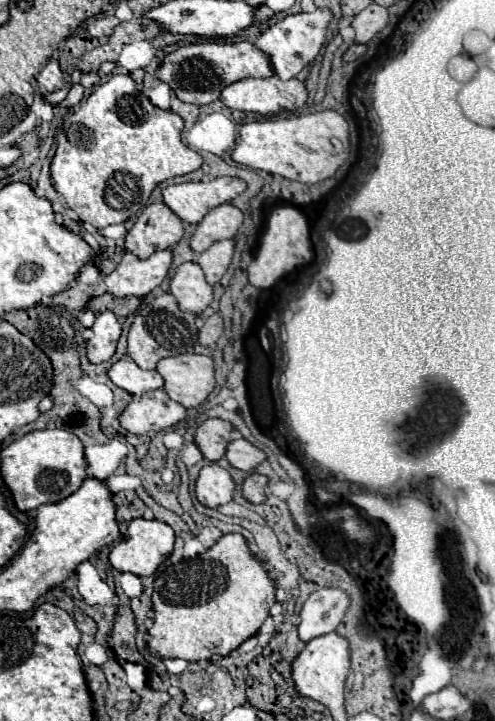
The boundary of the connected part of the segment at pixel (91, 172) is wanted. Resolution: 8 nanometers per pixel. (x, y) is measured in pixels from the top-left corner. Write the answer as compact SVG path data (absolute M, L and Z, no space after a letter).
M115 74L107 82L99 84L91 92L87 102L65 118L63 128L57 134L57 152L51 162L53 186L65 198L67 206L77 212L81 222L89 222L95 228L125 222L147 204L157 184L201 168L201 154L181 142L181 130L181 116L171 110L161 110L153 106L149 98L137 90L135 82L129 76Z

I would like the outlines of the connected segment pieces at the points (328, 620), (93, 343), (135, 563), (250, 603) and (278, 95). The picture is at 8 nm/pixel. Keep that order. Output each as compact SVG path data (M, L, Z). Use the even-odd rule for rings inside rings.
M321 588L313 592L303 608L301 608L301 622L297 626L297 634L301 642L309 642L311 638L335 632L339 626L345 610L349 606L349 598L343 590L337 588Z
M103 312L95 318L93 338L87 342L87 358L91 364L101 364L115 354L117 340L121 336L121 324L113 312Z
M135 518L129 522L127 536L117 546L111 548L109 562L119 572L131 572L135 576L151 576L157 570L157 566L165 558L169 558L169 554L173 550L173 542L175 542L175 532L165 522Z
M225 534L205 554L191 560L181 560L157 574L153 590L155 616L151 628L147 630L147 634L151 636L147 640L147 648L159 658L183 658L187 662L211 660L213 656L227 656L255 634L255 630L269 616L273 604L275 582L263 570L261 562L253 558L245 538L241 534Z
M277 76L271 78L245 78L229 84L221 92L221 102L231 110L275 114L279 110L297 110L305 104L307 90L303 82L291 78L287 82Z

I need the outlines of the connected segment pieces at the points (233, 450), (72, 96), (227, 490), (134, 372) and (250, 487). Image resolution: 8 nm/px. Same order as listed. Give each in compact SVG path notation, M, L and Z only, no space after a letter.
M239 438L239 440L231 440L227 444L227 452L225 452L225 458L229 460L229 464L233 468L239 468L243 472L249 472L253 470L261 460L265 460L265 454L255 448L251 442Z
M75 70L75 72L73 72L73 86L71 86L67 98L61 102L61 106L65 106L65 108L73 108L73 106L77 106L77 104L81 102L83 94L85 94L85 88L81 86L81 72Z
M205 464L195 482L195 496L207 508L219 508L221 504L231 502L233 496L233 480L227 470L217 464Z
M129 356L115 362L109 368L107 376L115 386L127 390L133 396L139 396L143 392L157 390L163 386L163 378L159 376L157 370L141 370Z
M249 474L243 482L243 498L251 504L261 504L265 500L263 488L267 484L267 478L261 474Z

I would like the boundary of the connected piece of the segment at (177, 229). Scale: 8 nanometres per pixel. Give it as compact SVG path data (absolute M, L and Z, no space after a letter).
M149 204L125 238L125 250L137 258L149 258L159 250L173 248L183 236L183 222L163 204Z

